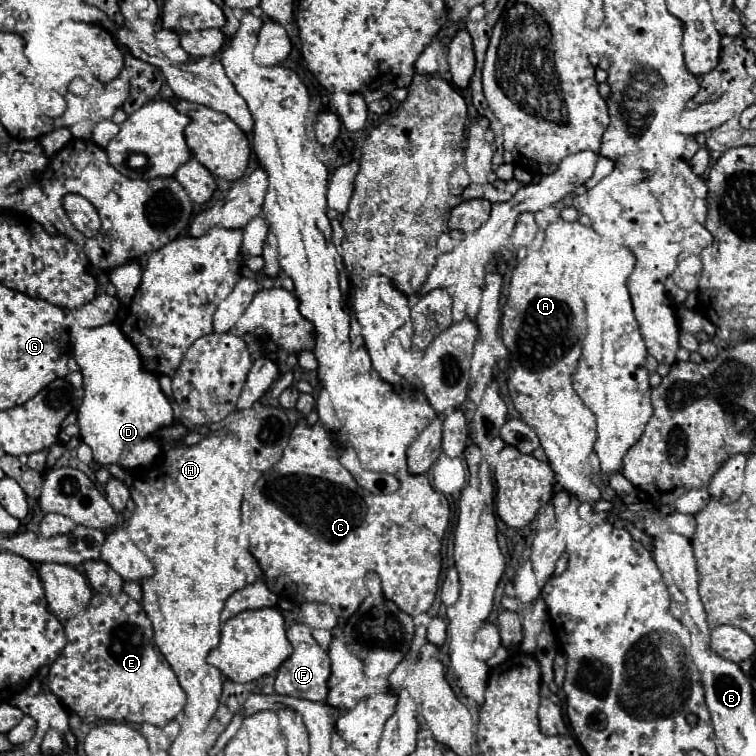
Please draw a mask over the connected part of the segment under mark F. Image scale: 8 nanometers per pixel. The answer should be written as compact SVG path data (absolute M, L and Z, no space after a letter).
M295 623L287 629L287 639L293 645L293 655L283 663L283 667L277 669L275 677L275 691L279 695L291 695L301 697L309 701L325 701L327 699L327 679L329 679L329 655L325 649L317 645L317 641L311 635L311 627L305 623Z

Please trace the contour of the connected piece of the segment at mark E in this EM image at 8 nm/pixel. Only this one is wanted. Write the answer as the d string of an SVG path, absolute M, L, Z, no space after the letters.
M93 593L89 605L81 615L65 621L67 645L55 659L49 671L49 689L55 693L67 711L85 717L83 721L125 721L125 723L151 723L161 727L183 711L187 695L177 683L177 677L169 663L157 653L153 639L153 625L143 611L141 603L127 593L103 595Z

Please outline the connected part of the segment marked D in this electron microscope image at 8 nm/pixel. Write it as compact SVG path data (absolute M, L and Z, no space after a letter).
M115 323L77 329L73 357L81 367L85 391L77 411L77 423L81 427L81 439L93 449L95 461L99 465L117 463L125 469L147 465L159 453L155 433L173 423L173 409L159 387L157 375L143 367L137 349Z

